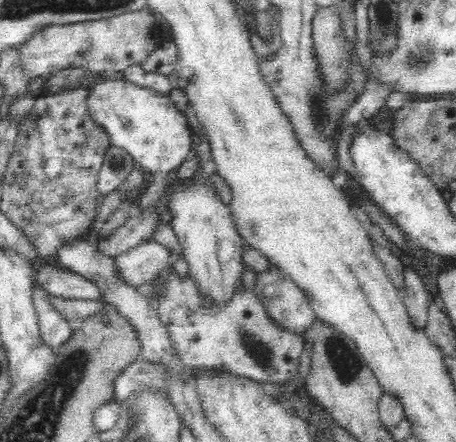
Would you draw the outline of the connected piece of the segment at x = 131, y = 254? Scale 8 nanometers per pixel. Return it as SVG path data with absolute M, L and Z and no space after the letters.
M148 240L113 257L116 281L126 287L138 288L150 282L170 260L170 250L158 240Z

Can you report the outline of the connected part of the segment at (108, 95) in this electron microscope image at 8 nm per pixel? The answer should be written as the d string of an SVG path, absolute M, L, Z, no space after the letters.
M109 79L90 87L90 111L94 119L106 129L111 144L125 150L133 164L138 164L145 175L170 174L180 168L192 154L192 126L184 111L178 109L169 95L160 95L147 88L134 86L128 80Z

